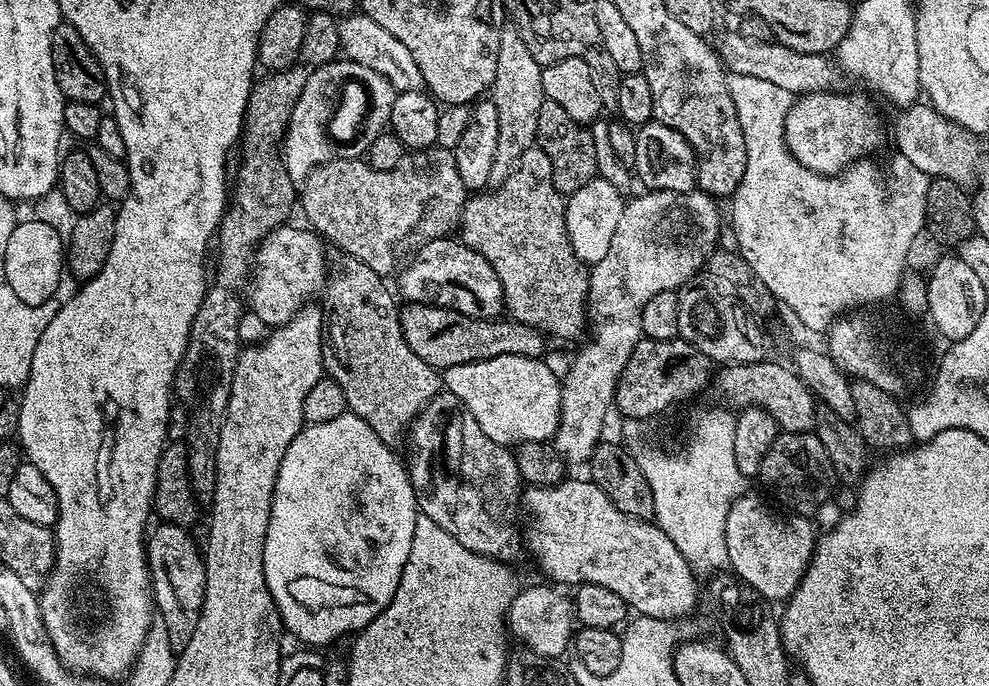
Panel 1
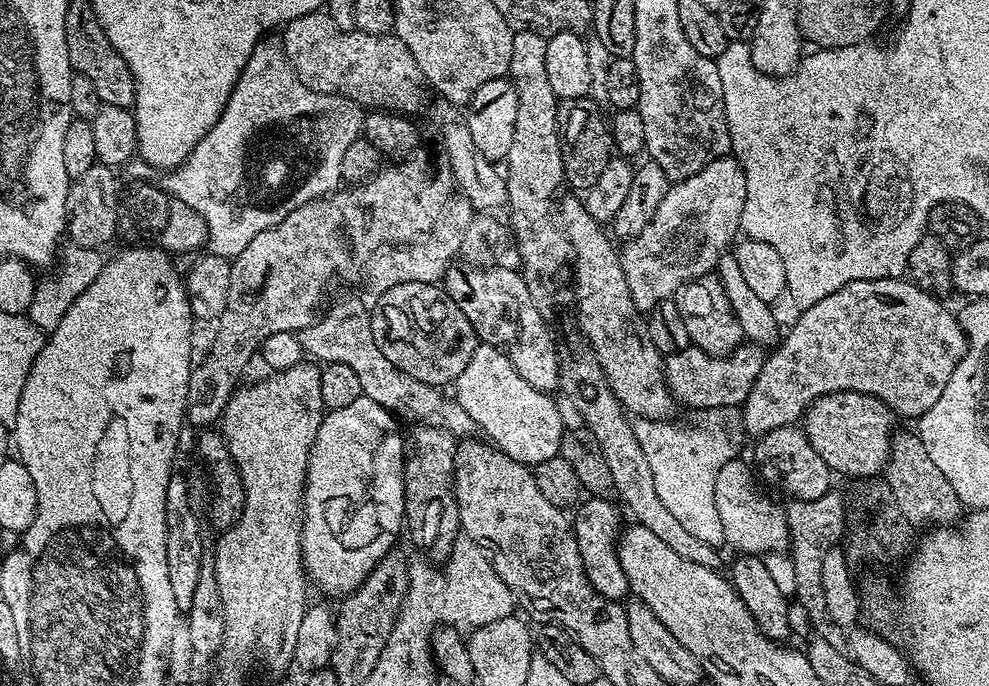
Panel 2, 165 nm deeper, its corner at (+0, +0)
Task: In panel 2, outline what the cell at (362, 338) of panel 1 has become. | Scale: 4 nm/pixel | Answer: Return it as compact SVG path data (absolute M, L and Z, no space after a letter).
M427 426L413 427L412 433L407 433L404 442L404 522L406 536L412 539L416 548L429 552L432 556L447 557L452 551L452 544L461 535L460 519L456 496L452 492L452 470L456 457L457 441L451 432L444 428L429 428Z

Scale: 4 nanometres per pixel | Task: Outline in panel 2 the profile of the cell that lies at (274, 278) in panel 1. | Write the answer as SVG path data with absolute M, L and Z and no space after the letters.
M344 296L341 300L334 301L332 309L326 312L299 333L303 351L313 361L321 365L342 362L342 366L350 366L350 370L358 374L358 383L361 384L364 395L378 402L401 421L416 420L412 422L420 426L444 428L456 438L468 438L473 435L473 422L456 399L451 395L443 396L444 392L439 387L416 381L382 354L374 340L367 303L364 305L356 296Z

